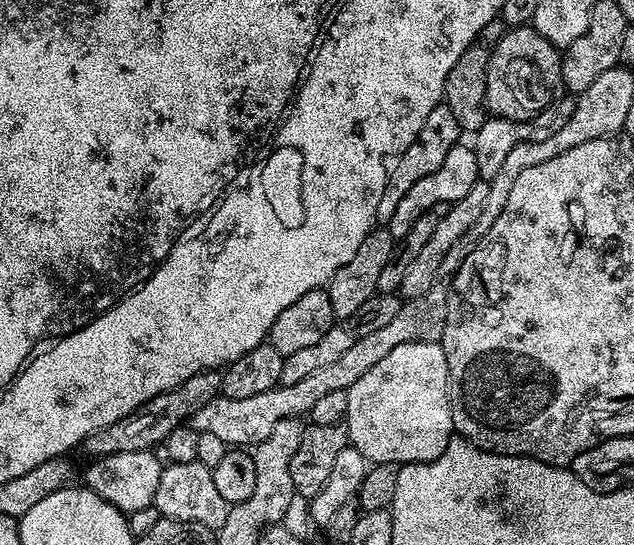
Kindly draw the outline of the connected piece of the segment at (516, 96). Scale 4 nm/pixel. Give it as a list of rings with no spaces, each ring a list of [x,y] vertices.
[[[533,26],[512,28],[504,31],[501,42],[489,58],[485,102],[491,116],[510,120],[528,120],[539,116],[564,91],[561,66],[563,58],[560,49],[554,48],[549,41]]]

